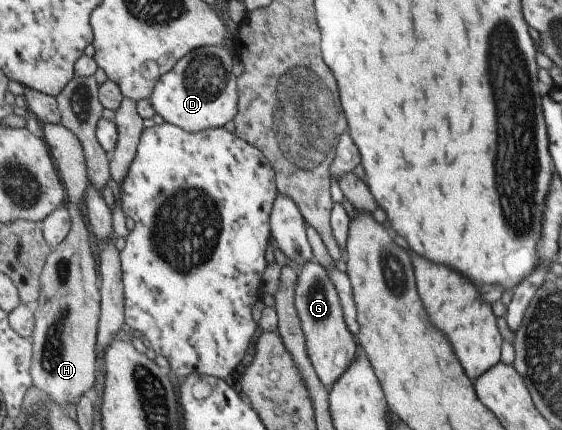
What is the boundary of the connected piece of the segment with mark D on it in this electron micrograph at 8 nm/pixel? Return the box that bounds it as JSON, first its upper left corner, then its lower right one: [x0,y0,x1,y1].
[149,44,237,133]

